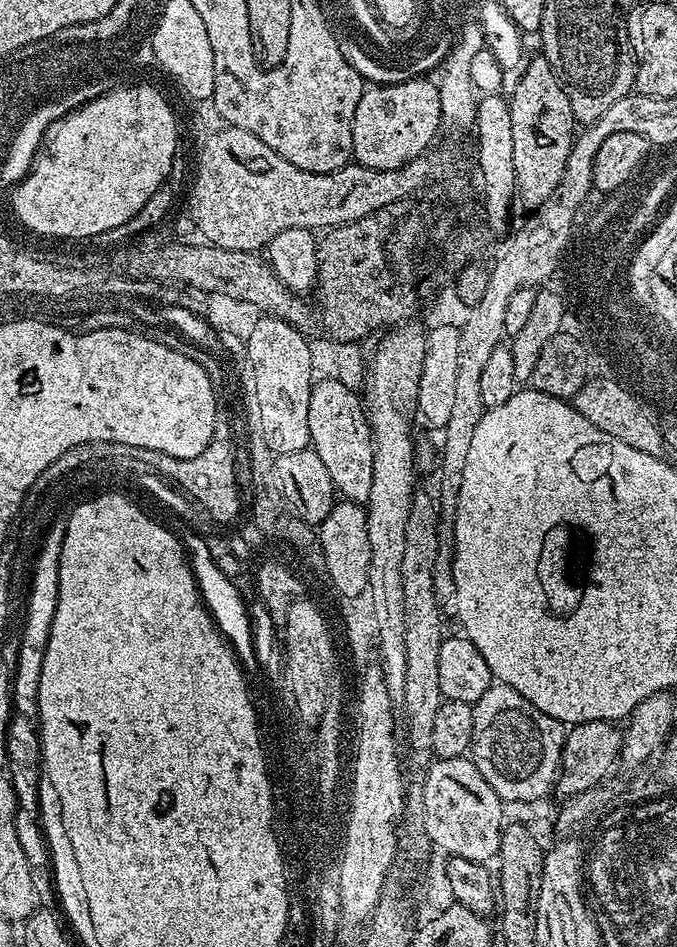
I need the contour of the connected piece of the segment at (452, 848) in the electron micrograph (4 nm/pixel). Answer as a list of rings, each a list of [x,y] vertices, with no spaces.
[[[467,756],[433,759],[424,773],[422,818],[424,833],[437,849],[448,856],[466,858],[470,862],[492,862],[500,851],[500,833],[504,831],[505,801],[478,774],[478,766]]]

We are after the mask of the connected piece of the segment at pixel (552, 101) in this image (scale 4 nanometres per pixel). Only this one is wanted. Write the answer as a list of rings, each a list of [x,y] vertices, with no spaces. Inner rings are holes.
[[[543,56],[529,59],[521,74],[508,100],[513,123],[514,174],[519,203],[535,210],[549,200],[561,181],[578,125],[567,89],[547,59]]]

